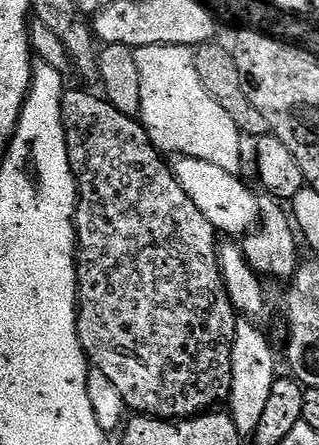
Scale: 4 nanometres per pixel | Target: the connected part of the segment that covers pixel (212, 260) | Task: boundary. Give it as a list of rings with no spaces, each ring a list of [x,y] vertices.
[[[66,90],[63,101],[61,102],[61,112],[63,113],[63,125],[65,126],[65,140],[67,141],[67,153],[69,154],[69,164],[73,170],[73,175],[77,179],[77,286],[79,288],[79,306],[77,308],[77,336],[83,345],[85,355],[89,358],[90,364],[99,373],[103,373],[103,377],[107,377],[107,381],[111,381],[111,385],[115,385],[115,389],[119,389],[119,397],[123,397],[126,408],[130,412],[136,413],[141,417],[152,417],[154,419],[168,419],[170,421],[180,421],[182,419],[192,419],[194,415],[206,414],[218,405],[224,404],[231,393],[231,383],[233,381],[233,342],[239,330],[239,312],[229,299],[229,291],[225,287],[225,278],[221,275],[221,260],[219,258],[219,232],[211,225],[211,221],[207,221],[207,217],[203,217],[203,213],[199,213],[199,205],[195,205],[195,201],[191,201],[191,197],[183,189],[183,185],[179,185],[179,181],[173,175],[173,168],[167,162],[166,156],[156,147],[153,140],[149,138],[149,134],[145,132],[144,127],[134,116],[119,113],[119,109],[115,109],[115,105],[111,105],[109,100],[100,94],[92,95],[89,91],[73,91]]]

